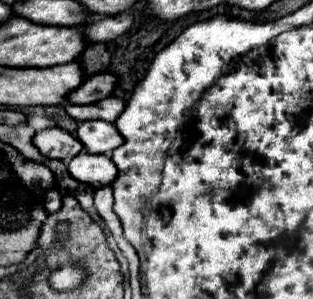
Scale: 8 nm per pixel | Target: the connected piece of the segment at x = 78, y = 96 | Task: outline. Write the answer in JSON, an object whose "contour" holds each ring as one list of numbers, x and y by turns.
{"contour":[[109,72,89,76,85,78,85,84,81,84,81,88,69,94,67,102,69,104,93,104,91,100,107,98,113,92,113,84,115,84,115,78]]}

